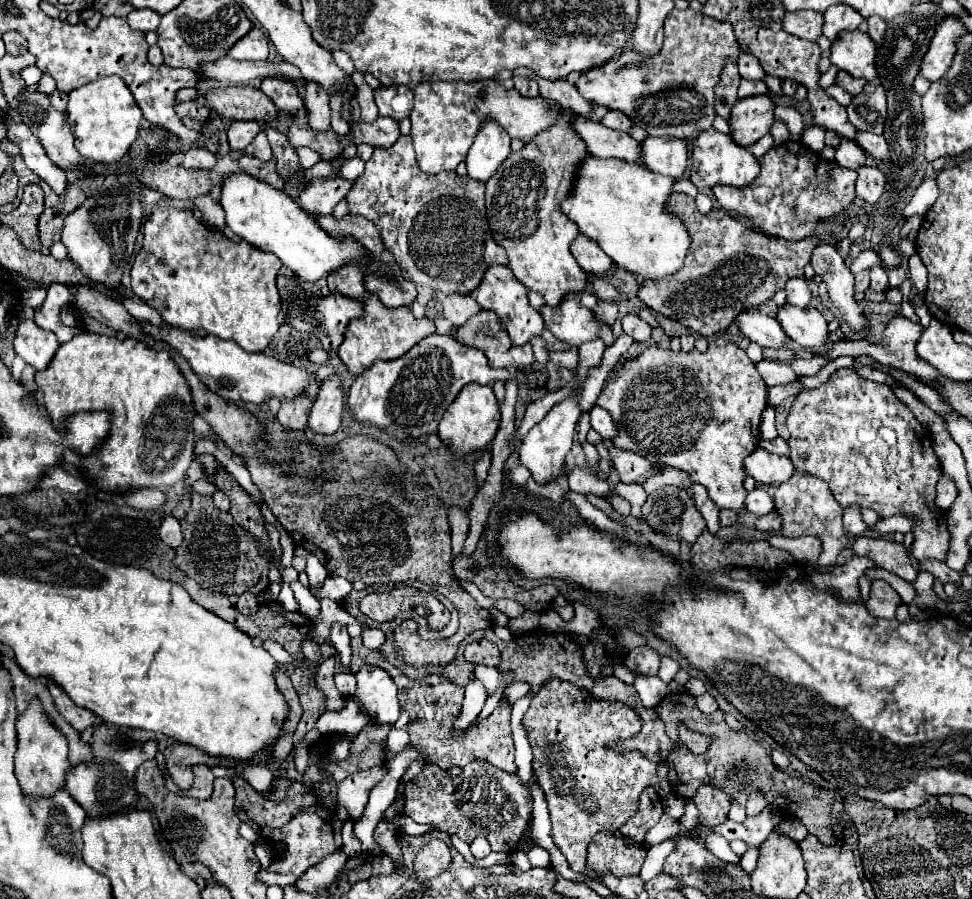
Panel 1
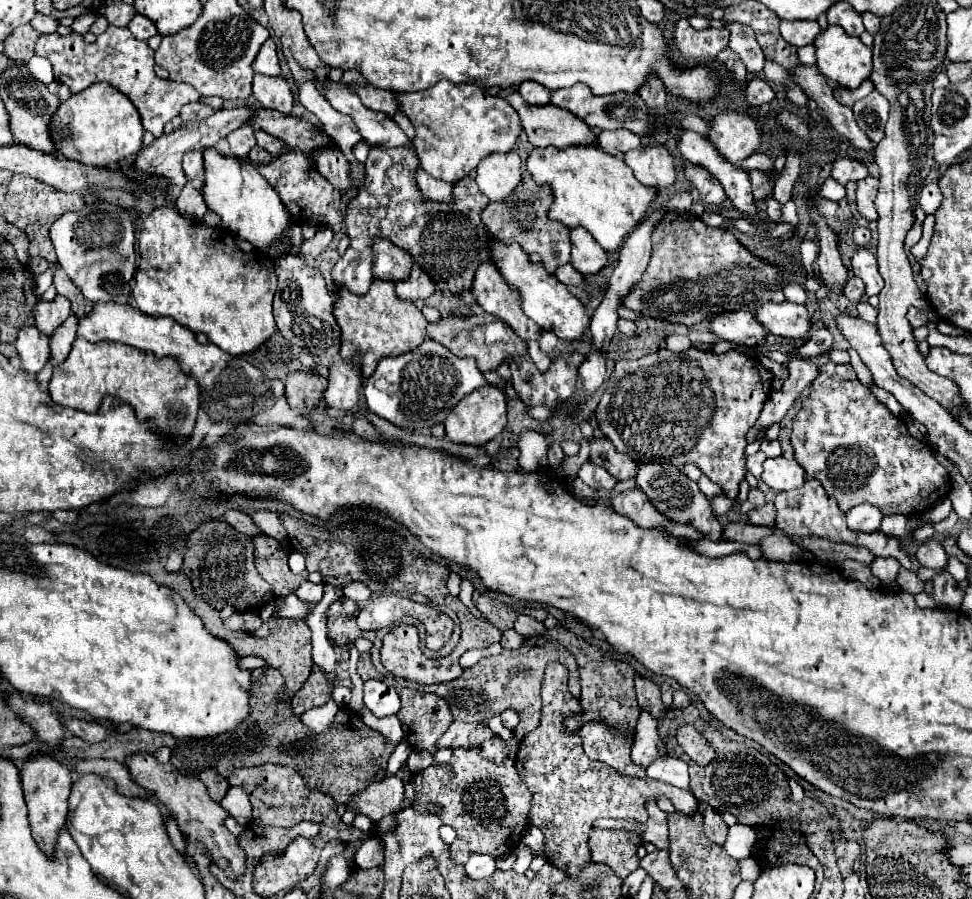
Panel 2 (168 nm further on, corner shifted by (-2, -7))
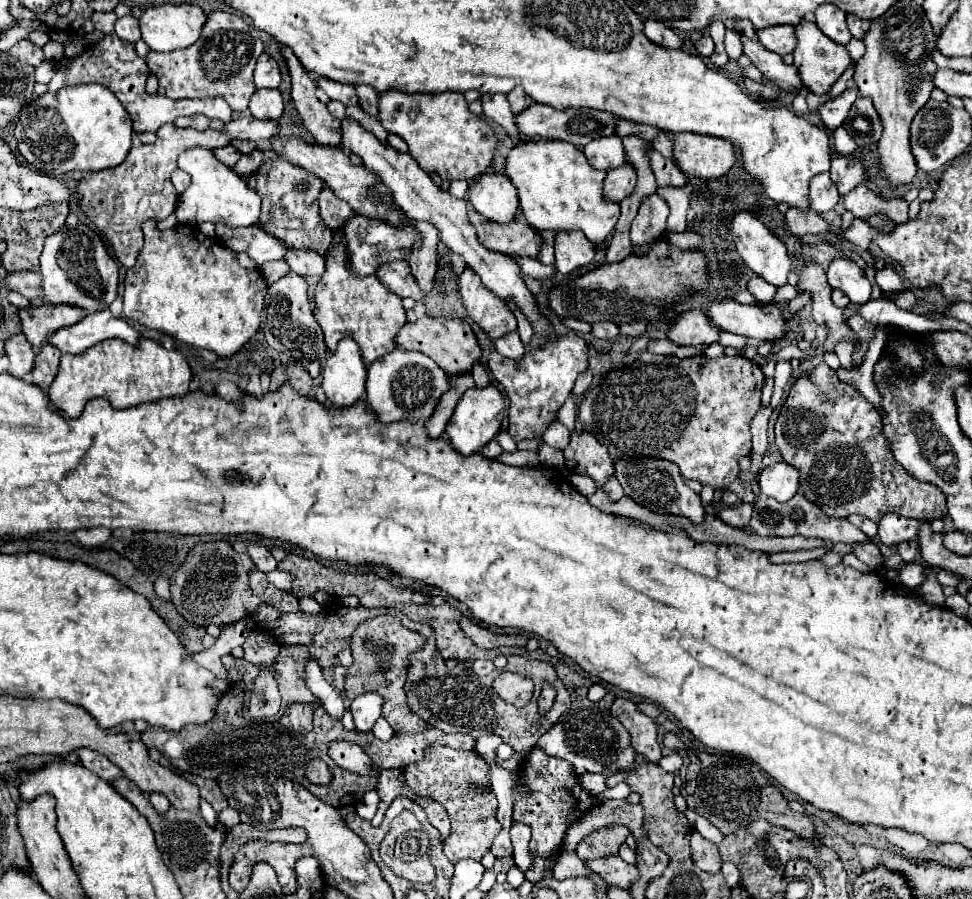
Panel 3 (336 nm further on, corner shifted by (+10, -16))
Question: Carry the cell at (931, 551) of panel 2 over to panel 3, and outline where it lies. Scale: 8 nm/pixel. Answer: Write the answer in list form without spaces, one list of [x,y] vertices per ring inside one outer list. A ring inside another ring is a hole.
[[[910,540],[906,544],[898,544],[898,554],[902,556],[902,560],[908,564],[908,562],[914,562],[918,556],[920,556],[920,546],[918,542]]]

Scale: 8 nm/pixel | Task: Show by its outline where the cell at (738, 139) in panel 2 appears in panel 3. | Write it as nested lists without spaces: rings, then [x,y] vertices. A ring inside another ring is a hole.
[[[682,132],[674,138],[676,164],[694,178],[712,180],[724,176],[736,162],[736,152],[730,140]]]

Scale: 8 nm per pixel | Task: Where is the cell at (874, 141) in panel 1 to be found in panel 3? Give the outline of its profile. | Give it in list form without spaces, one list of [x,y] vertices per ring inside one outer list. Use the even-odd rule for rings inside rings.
[[[742,36],[744,44],[744,54],[752,60],[752,64],[764,74],[764,78],[772,84],[776,84],[784,92],[800,92],[806,88],[802,84],[802,78],[794,66],[788,66],[782,62],[782,58],[770,50],[766,50],[760,42],[748,40]]]

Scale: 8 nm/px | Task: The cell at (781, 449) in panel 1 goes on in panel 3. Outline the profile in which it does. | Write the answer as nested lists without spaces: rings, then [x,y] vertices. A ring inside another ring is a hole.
[[[760,408],[760,412],[754,416],[752,424],[750,424],[750,430],[752,430],[752,452],[758,452],[758,454],[764,454],[766,452],[766,420],[770,418],[770,412],[772,408]]]

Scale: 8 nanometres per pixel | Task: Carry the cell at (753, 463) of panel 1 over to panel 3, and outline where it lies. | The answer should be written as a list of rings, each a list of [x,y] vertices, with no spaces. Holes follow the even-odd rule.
[[[786,462],[766,466],[758,474],[760,492],[776,498],[778,502],[788,502],[798,492],[798,470]]]

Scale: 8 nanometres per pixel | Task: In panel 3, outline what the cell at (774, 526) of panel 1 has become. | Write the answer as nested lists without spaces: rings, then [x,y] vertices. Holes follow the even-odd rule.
[[[740,504],[740,506],[736,506],[736,508],[726,508],[726,510],[722,510],[718,516],[720,516],[726,524],[730,524],[730,526],[734,526],[734,528],[746,528],[746,526],[750,524],[752,512],[754,512],[754,506],[752,506],[752,504]]]

